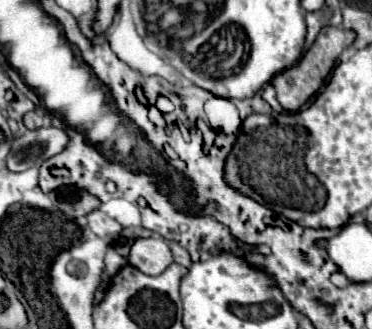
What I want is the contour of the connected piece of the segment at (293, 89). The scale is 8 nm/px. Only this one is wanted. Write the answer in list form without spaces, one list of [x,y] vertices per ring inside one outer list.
[[[325,26],[325,28],[319,32],[315,44],[313,44],[313,46],[305,52],[305,56],[301,58],[301,62],[295,64],[293,68],[283,70],[281,74],[277,74],[277,76],[271,80],[271,84],[273,84],[273,88],[275,88],[275,92],[277,92],[277,100],[279,100],[279,104],[283,106],[283,110],[287,110],[287,112],[299,110],[299,108],[321,88],[321,84],[323,84],[325,78],[329,76],[331,68],[335,66],[335,60],[339,58],[339,54],[341,54],[347,46],[351,46],[353,40],[355,40],[355,32],[343,30],[343,28],[335,28],[335,26]]]

